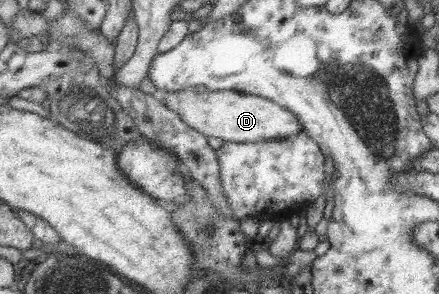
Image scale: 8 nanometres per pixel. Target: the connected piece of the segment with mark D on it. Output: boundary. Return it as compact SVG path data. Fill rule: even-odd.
M188 88L161 94L164 104L179 113L190 127L208 137L219 137L224 142L248 143L279 140L302 131L302 124L291 110L259 95L248 95L234 90L198 92Z

